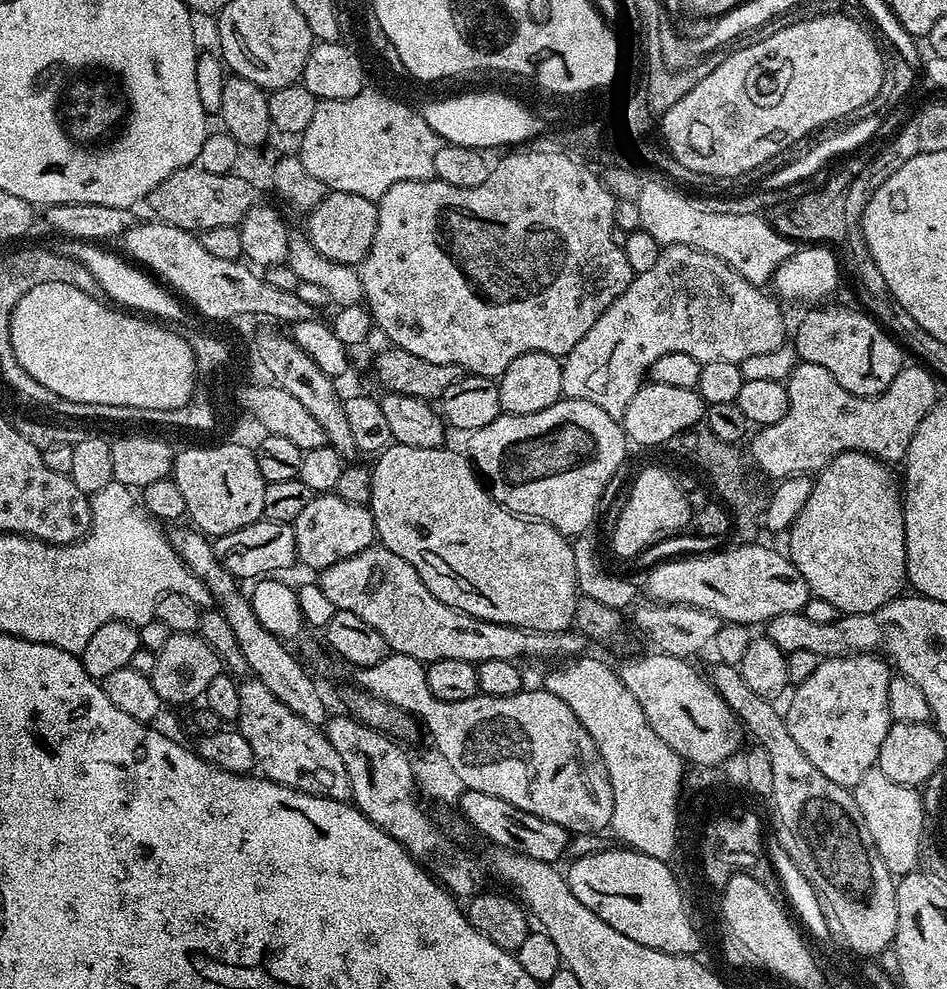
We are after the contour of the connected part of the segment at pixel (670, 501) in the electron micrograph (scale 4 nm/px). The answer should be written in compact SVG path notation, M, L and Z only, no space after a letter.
M644 468L636 476L620 513L612 528L612 552L616 556L636 556L656 544L660 536L668 536L679 528L688 528L693 505L688 505L688 496L680 484L664 468Z

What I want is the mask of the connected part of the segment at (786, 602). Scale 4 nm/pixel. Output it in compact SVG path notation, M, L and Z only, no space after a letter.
M736 544L732 548L722 549L721 552L708 552L705 556L684 556L681 560L668 560L649 574L648 592L652 595L649 597L661 604L689 604L698 610L714 614L722 622L749 626L767 625L768 620L778 618L778 614L803 612L810 599L806 578L798 574L798 570L783 551L775 552L772 548L763 548L762 544Z

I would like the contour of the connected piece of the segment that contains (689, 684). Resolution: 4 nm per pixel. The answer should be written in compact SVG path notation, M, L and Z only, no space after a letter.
M656 652L641 660L628 660L619 665L620 680L638 698L646 722L670 750L679 754L681 761L689 765L714 767L723 765L736 752L740 744L742 725L726 706L707 679L700 677L698 669L685 657L668 656Z

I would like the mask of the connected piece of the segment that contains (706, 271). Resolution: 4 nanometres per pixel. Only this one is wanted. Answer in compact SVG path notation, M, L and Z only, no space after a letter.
M670 244L661 247L654 266L645 272L635 273L632 281L626 286L624 293L602 313L598 318L598 322L594 322L594 326L590 326L590 330L586 330L586 338L582 338L582 342L578 342L578 346L574 346L574 350L570 350L568 355L563 357L562 390L564 391L564 396L569 400L589 400L594 402L594 406L602 406L602 410L606 410L606 414L620 418L623 417L630 398L634 398L634 394L638 394L638 390L645 383L650 369L654 366L654 362L658 362L658 358L662 358L662 354L667 352L690 354L690 358L694 358L700 364L709 364L710 362L734 362L735 364L740 364L746 358L751 358L753 354L770 354L770 350L778 350L785 347L784 316L780 313L781 301L773 298L771 295L768 297L764 291L763 287L752 284L746 278L742 278L742 274L735 272L722 258L718 258L714 254L691 248L685 244Z

